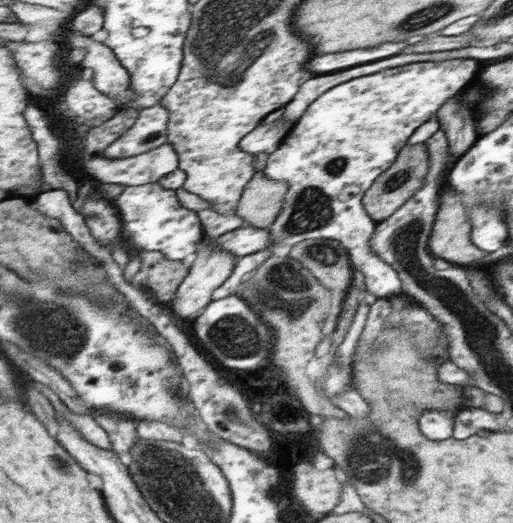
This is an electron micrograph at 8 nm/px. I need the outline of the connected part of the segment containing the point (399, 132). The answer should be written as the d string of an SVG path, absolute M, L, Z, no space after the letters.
M455 58L439 62L425 61L383 70L365 77L358 77L341 85L336 85L323 93L317 101L313 101L303 117L299 118L290 132L286 142L279 149L269 154L269 160L264 170L265 177L273 181L285 181L289 188L281 206L281 212L275 221L267 227L270 234L270 245L267 248L241 256L233 273L214 291L213 300L220 300L232 295L238 295L241 287L255 274L255 270L266 259L273 256L275 248L294 246L307 239L319 239L323 242L338 241L351 253L351 265L355 271L365 276L366 291L378 298L389 298L402 293L402 280L386 260L379 258L370 248L377 223L367 215L363 207L363 196L387 170L396 162L399 153L406 147L407 140L413 131L429 121L437 109L445 106L447 101L463 89L477 71L477 61L470 58Z

